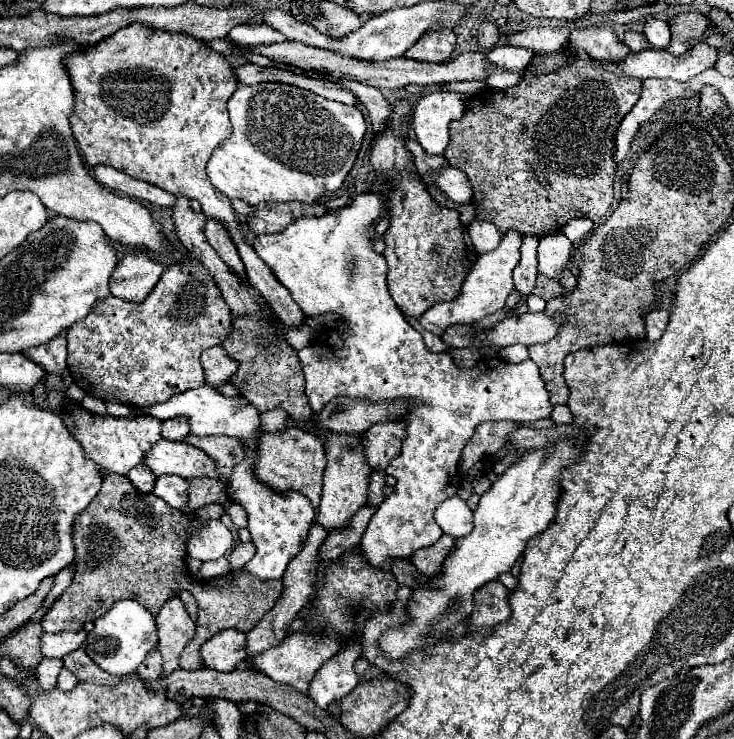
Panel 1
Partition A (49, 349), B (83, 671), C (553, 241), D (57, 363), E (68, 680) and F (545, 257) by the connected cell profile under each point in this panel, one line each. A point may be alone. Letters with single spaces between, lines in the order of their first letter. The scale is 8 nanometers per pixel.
A D
B
C F
E

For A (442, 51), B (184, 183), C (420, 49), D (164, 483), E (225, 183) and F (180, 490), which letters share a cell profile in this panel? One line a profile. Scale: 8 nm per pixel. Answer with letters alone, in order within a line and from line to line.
A C
B
D F
E

